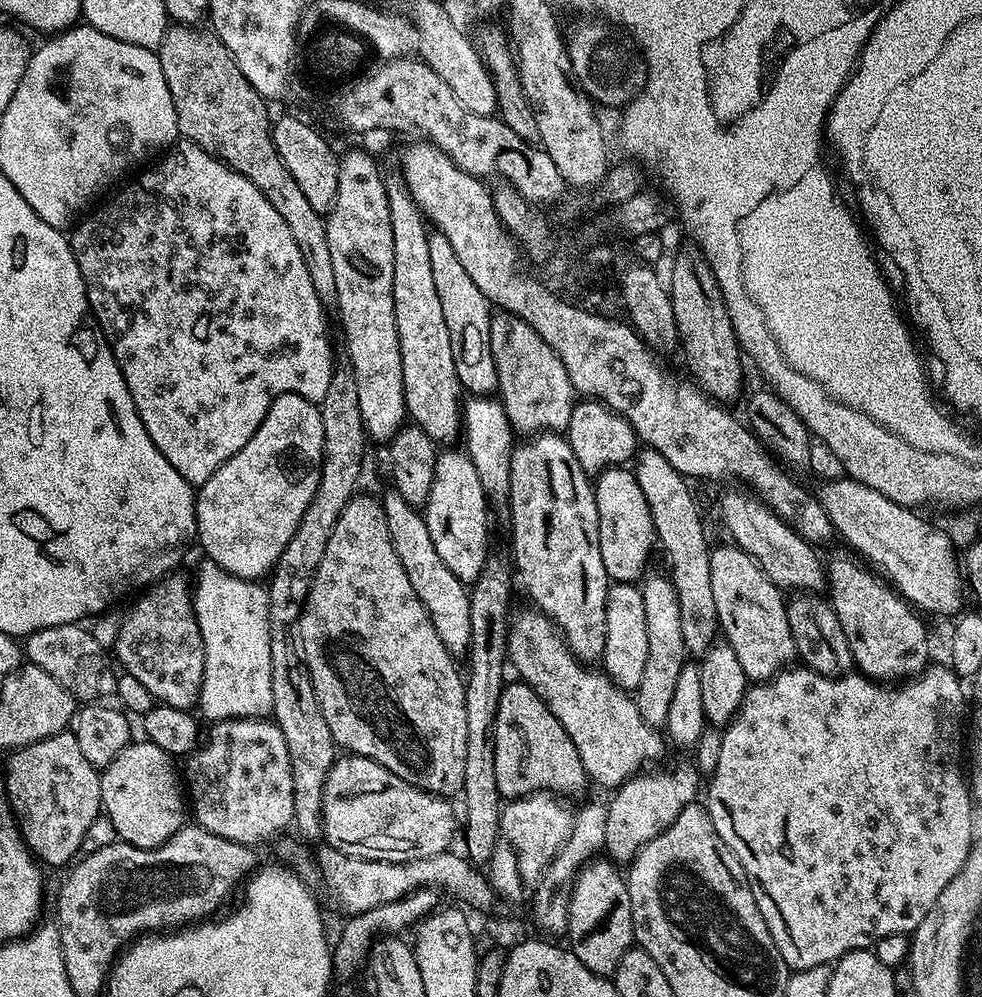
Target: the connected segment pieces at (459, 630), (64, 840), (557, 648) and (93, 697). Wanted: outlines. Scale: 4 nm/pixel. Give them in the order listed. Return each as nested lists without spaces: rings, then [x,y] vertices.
[[[390,488],[387,491],[385,496],[381,497],[381,508],[386,514],[391,542],[394,543],[398,560],[402,563],[410,580],[410,586],[418,594],[418,598],[422,599],[422,604],[426,606],[430,614],[432,625],[438,631],[438,636],[448,652],[456,658],[462,653],[465,655],[472,643],[469,591],[450,570],[446,569],[446,564],[442,562],[438,550],[434,547],[434,542],[430,539],[430,532],[419,509],[410,506],[395,489]]]
[[[68,730],[28,744],[24,748],[9,751],[7,756],[8,761],[5,762],[4,768],[8,773],[4,776],[2,792],[8,797],[12,815],[15,816],[16,824],[20,827],[20,837],[41,865],[49,864],[52,868],[60,868],[68,863],[71,865],[77,859],[82,846],[82,837],[86,834],[86,829],[90,827],[90,822],[94,822],[94,818],[102,814],[101,773],[93,764],[86,762],[82,750],[78,750],[78,738]]]
[[[539,610],[520,612],[511,617],[508,625],[507,663],[516,667],[516,672],[523,683],[530,687],[546,702],[550,714],[562,722],[562,730],[570,734],[570,742],[574,742],[574,750],[578,750],[578,758],[582,758],[582,766],[586,770],[589,781],[593,785],[601,784],[607,790],[615,790],[625,784],[632,776],[637,775],[645,767],[644,760],[656,762],[666,748],[666,740],[657,729],[650,727],[638,714],[635,699],[625,689],[619,688],[603,671],[589,666],[574,655],[568,643],[560,634],[560,629],[552,623],[552,619]]]
[[[80,622],[46,626],[23,637],[22,652],[27,663],[37,664],[39,668],[46,670],[46,674],[50,674],[50,678],[54,678],[54,682],[58,682],[68,693],[75,696],[77,701],[100,702],[105,698],[115,697],[118,672],[110,659],[109,649],[107,652],[100,645],[99,638],[94,633],[87,632],[84,627]]]

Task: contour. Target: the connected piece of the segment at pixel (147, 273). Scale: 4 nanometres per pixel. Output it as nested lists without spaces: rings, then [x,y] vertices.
[[[181,143],[164,158],[161,164],[153,163],[149,172],[142,173],[117,196],[110,197],[97,212],[89,211],[71,229],[70,243],[82,274],[88,305],[112,347],[118,370],[138,410],[138,418],[142,418],[142,426],[146,426],[146,434],[150,434],[150,442],[158,446],[162,458],[166,458],[166,462],[170,462],[188,484],[199,486],[218,470],[218,466],[234,458],[250,438],[254,438],[254,430],[262,426],[262,418],[266,418],[270,406],[279,396],[293,392],[313,402],[326,398],[334,367],[334,347],[328,337],[329,313],[318,298],[318,290],[314,290],[310,270],[306,270],[306,262],[302,262],[302,250],[298,250],[298,242],[294,242],[294,234],[290,234],[290,226],[286,226],[282,214],[266,202],[266,194],[262,194],[250,178],[238,174],[196,144]]]

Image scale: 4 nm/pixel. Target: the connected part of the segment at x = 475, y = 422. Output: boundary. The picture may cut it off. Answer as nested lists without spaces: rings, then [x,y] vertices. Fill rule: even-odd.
[[[469,395],[462,404],[462,441],[468,456],[474,462],[474,470],[478,470],[478,479],[482,482],[482,490],[488,493],[488,503],[501,514],[508,511],[508,495],[510,494],[510,458],[514,447],[512,424],[504,412],[499,399],[492,396]]]

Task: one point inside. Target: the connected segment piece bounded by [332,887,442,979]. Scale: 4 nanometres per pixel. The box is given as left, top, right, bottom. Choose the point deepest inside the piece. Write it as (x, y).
(350, 952)

